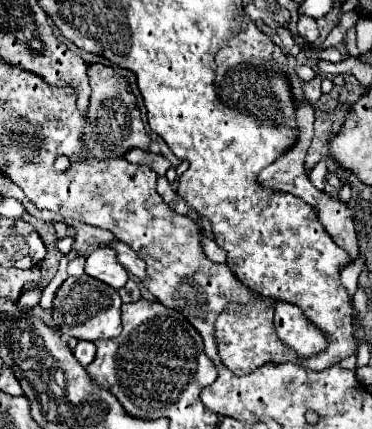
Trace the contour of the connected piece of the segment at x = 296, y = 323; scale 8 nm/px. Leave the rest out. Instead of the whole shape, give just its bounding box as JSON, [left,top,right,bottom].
[273,301,329,361]

